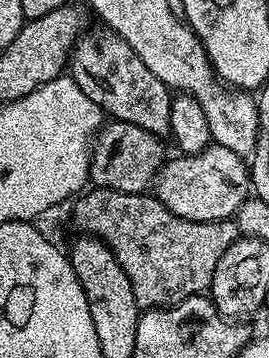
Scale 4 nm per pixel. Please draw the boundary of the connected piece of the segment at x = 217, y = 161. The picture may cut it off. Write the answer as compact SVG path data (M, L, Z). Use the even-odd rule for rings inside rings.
M206 146L196 154L168 157L153 183L154 197L158 198L173 216L194 222L221 222L234 219L243 201L249 197L251 176L244 155L229 152L229 148Z

